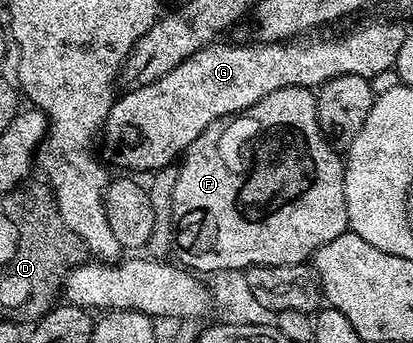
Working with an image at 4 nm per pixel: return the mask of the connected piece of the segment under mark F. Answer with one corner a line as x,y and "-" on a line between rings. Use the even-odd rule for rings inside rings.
284,88
275,90
275,94
267,94
255,106
237,113
236,116
224,116
195,142
179,160
177,168
177,181
175,182
175,194
173,195
173,238
172,247
175,249
176,259
184,267
197,274
208,274
221,270
250,270
257,267
287,266
288,264
305,264
316,254
331,238
339,238
349,228
349,219
347,218
347,198
345,197
345,162
339,155
338,149
334,148
330,141
325,139
319,126
319,100
312,88

